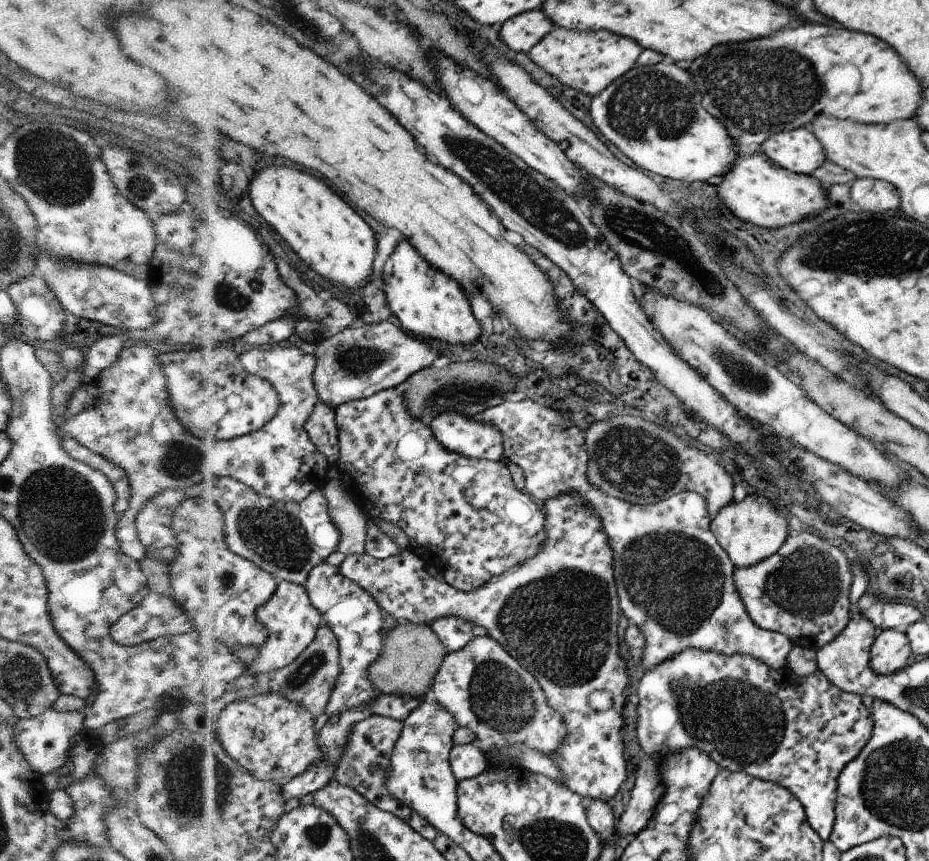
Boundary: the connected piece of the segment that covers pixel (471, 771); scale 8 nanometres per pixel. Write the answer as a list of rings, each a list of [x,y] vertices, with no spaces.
[[[474,742],[463,745],[454,745],[451,752],[452,772],[457,781],[471,779],[481,775],[490,762],[482,749]]]

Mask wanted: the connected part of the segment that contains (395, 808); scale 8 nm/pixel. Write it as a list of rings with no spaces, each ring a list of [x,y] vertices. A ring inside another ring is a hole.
[[[374,715],[354,727],[350,742],[345,748],[341,763],[334,780],[340,784],[358,789],[368,800],[385,811],[391,812],[404,820],[407,820],[420,834],[431,841],[436,840],[441,833],[427,818],[424,818],[417,810],[408,806],[403,800],[392,794],[390,787],[386,786],[387,777],[393,769],[393,756],[396,745],[402,738],[405,729],[405,721],[399,721],[390,717]]]

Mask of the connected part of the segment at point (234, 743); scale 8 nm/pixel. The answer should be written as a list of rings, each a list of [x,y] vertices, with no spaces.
[[[261,694],[229,704],[222,711],[216,735],[225,749],[254,776],[285,783],[327,759],[319,733],[314,729],[315,719],[310,709],[284,694]]]

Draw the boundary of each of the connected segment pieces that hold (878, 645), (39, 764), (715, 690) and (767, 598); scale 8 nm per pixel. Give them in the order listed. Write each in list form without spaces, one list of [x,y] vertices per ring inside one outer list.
[[[886,629],[878,633],[870,649],[870,666],[881,675],[891,675],[906,667],[911,641],[906,632]]]
[[[54,708],[44,711],[37,717],[19,719],[15,728],[17,747],[35,771],[42,775],[50,774],[67,762],[67,758],[70,757],[70,741],[84,730],[84,719],[84,712],[60,712]]]
[[[693,648],[660,663],[654,670],[646,671],[637,692],[637,738],[645,754],[637,766],[637,779],[628,808],[618,820],[615,840],[628,834],[636,836],[647,827],[664,794],[663,762],[668,755],[688,747],[698,747],[707,752],[720,769],[745,772],[791,790],[806,808],[811,827],[825,842],[830,840],[839,774],[870,742],[874,730],[874,717],[862,704],[860,696],[844,692],[832,684],[820,669],[810,676],[799,676],[788,666],[775,669],[750,655],[727,655]]]
[[[804,532],[788,536],[783,546],[773,555],[767,556],[750,567],[736,567],[734,574],[736,588],[742,596],[751,619],[761,629],[784,633],[793,644],[819,650],[826,643],[832,642],[842,632],[851,619],[851,584],[850,564],[838,548],[830,546],[826,537]]]

